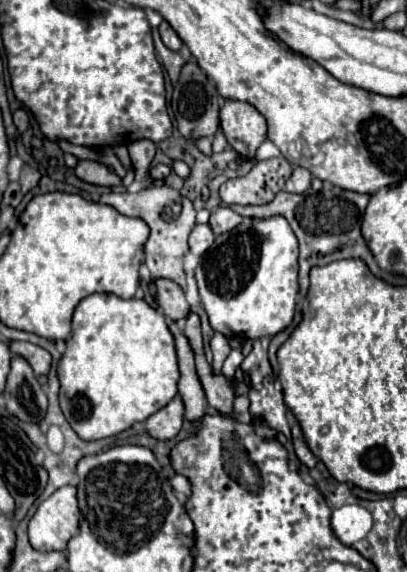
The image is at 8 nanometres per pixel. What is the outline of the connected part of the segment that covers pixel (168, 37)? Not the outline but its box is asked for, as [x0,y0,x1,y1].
[159,21,181,51]

